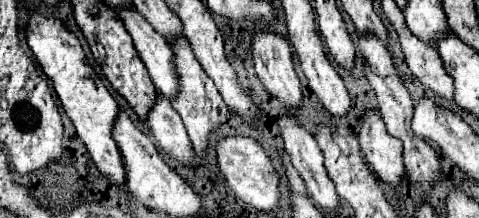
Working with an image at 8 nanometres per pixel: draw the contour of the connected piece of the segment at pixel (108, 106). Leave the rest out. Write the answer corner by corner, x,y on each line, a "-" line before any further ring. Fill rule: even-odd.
32,16
30,26
28,26
28,44
40,62
42,70
46,76
52,80
54,90
58,94
58,100
72,120
78,136
84,140
86,150
90,158
94,160
96,168
100,170
102,176
110,182
110,186
124,186
126,184
126,166
124,158
120,154
120,148
116,140
112,138
114,124
118,120
120,108
104,82
98,78
98,74
92,70
92,66
86,60
86,54
78,42
78,38
66,30
62,24
56,24
52,18
40,18

